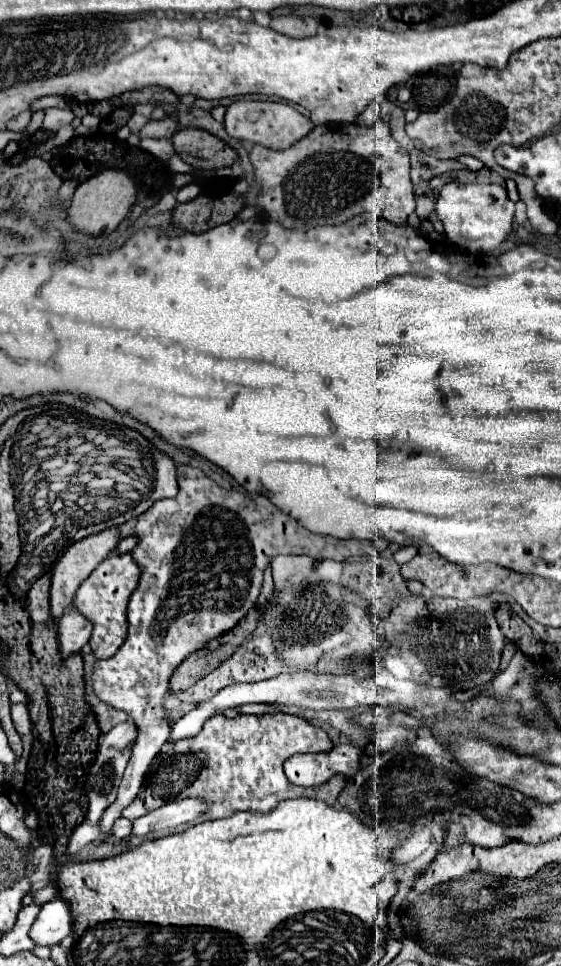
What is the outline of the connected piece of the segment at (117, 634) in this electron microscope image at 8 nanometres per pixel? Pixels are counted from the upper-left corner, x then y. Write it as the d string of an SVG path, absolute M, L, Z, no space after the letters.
M111 553L81 583L73 605L93 623L93 635L91 635L89 645L97 659L113 657L117 649L123 645L127 637L127 603L139 583L141 571L143 569L133 561L131 553L123 553L123 555Z

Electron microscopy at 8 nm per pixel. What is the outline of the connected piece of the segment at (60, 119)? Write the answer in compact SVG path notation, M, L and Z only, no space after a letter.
M59 107L47 109L45 121L43 121L43 125L41 125L41 131L55 135L61 127L69 125L71 121L73 121L73 111L71 111L71 109L59 109Z

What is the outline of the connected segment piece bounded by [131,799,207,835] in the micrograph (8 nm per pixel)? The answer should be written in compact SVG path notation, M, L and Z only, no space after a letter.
M181 799L167 803L155 811L145 813L143 817L133 821L131 835L147 835L151 831L161 831L161 829L173 829L183 823L189 823L197 819L205 811L205 803L199 799Z

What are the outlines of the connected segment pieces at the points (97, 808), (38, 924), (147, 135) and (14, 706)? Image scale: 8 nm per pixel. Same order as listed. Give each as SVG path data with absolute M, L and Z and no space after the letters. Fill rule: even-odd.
M127 721L127 723L119 723L115 725L101 741L99 745L99 751L97 751L97 757L95 757L95 763L91 765L89 773L87 773L87 799L89 799L89 805L87 805L87 815L85 819L95 825L101 817L101 813L113 803L113 797L117 795L117 785L121 783L123 779L123 771L127 767L127 761L131 757L131 749L135 745L135 739L137 739L137 727L133 721Z
M53 899L41 907L29 935L37 945L57 945L71 933L73 913L69 903L65 899Z
M173 115L165 117L165 121L149 121L141 131L141 139L169 139L177 131L177 119ZM171 131L171 135L169 135Z
M11 703L11 719L17 729L17 733L29 733L31 731L31 721L29 721L29 711L25 703Z

